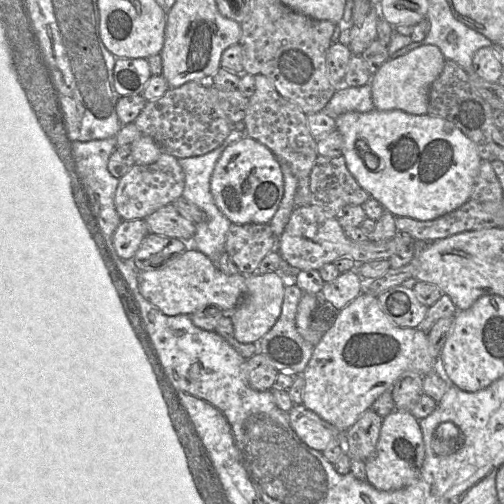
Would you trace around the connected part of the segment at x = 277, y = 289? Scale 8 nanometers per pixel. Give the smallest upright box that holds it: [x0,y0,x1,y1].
[229,272,284,343]

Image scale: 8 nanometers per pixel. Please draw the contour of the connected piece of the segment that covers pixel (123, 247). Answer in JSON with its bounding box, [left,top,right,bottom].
[113,219,149,260]

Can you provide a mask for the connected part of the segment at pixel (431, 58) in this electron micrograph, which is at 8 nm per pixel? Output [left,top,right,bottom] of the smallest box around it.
[369,44,445,115]

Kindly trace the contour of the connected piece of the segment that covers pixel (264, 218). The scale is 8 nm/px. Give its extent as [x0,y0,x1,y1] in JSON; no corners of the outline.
[210,137,284,224]

